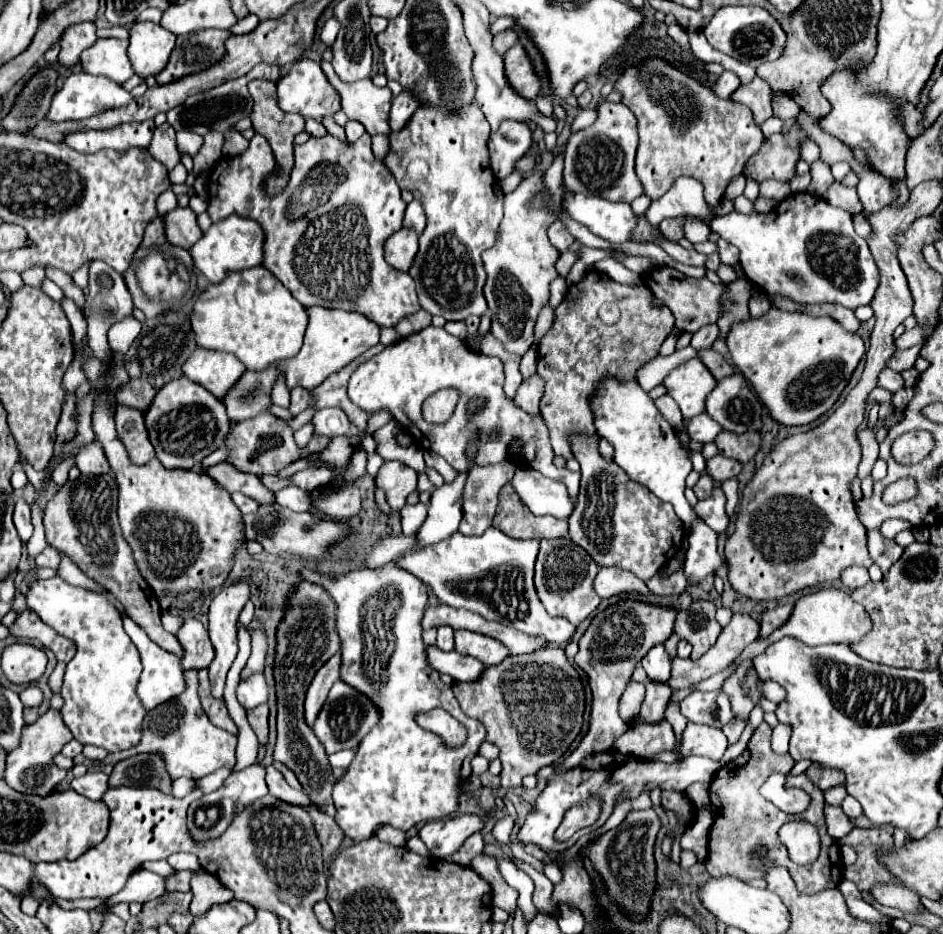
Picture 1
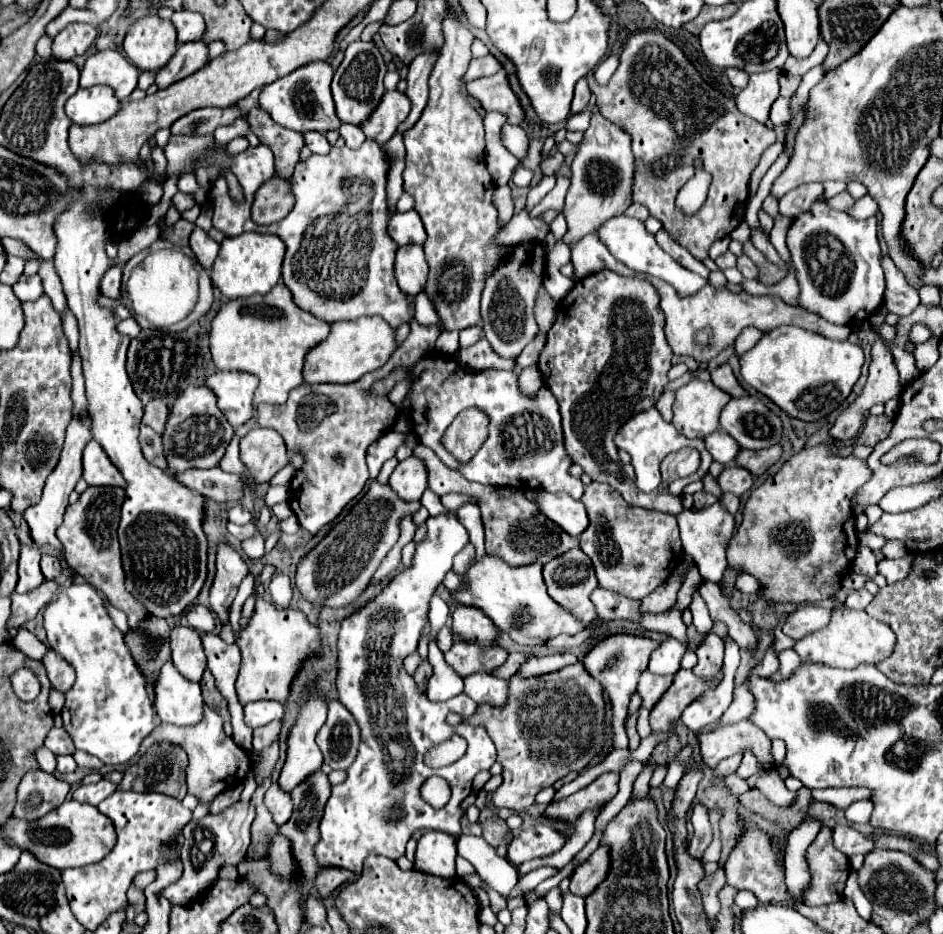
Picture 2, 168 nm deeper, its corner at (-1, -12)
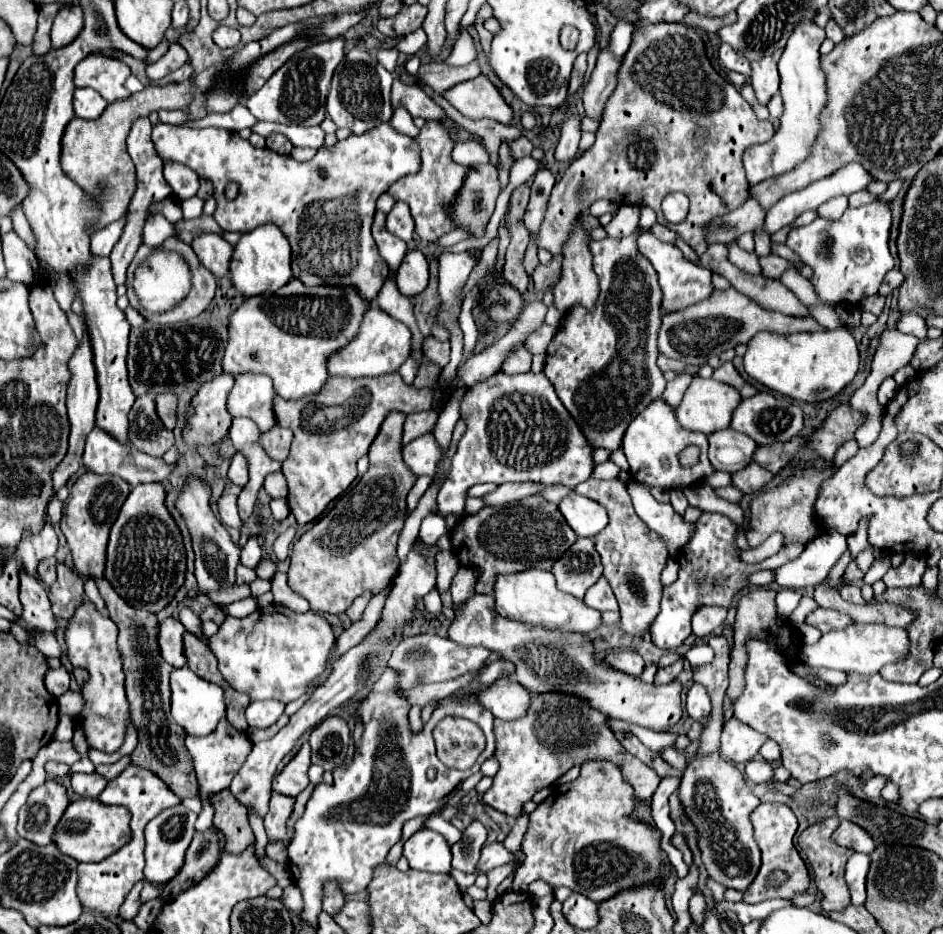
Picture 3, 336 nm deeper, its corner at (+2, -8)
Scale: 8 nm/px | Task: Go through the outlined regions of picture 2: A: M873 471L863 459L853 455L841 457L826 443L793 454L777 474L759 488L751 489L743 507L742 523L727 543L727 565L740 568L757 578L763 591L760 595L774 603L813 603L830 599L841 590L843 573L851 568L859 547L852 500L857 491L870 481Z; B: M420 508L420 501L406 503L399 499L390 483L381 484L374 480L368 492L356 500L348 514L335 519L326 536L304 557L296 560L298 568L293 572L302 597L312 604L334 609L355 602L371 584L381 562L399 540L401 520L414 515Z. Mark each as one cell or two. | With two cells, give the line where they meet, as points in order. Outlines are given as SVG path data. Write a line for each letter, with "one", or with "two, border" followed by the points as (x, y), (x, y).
A: one
B: one

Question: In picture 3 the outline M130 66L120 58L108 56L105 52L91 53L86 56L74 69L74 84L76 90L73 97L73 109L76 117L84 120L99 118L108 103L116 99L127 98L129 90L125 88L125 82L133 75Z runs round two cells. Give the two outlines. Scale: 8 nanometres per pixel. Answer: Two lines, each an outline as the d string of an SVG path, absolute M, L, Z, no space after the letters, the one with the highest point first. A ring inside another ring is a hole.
M105 52L91 53L74 69L76 88L90 87L99 92L106 103L127 98L129 90L125 82L133 75L130 66L120 58L108 56Z
M90 87L76 88L72 103L76 117L84 120L99 118L107 105L105 98Z

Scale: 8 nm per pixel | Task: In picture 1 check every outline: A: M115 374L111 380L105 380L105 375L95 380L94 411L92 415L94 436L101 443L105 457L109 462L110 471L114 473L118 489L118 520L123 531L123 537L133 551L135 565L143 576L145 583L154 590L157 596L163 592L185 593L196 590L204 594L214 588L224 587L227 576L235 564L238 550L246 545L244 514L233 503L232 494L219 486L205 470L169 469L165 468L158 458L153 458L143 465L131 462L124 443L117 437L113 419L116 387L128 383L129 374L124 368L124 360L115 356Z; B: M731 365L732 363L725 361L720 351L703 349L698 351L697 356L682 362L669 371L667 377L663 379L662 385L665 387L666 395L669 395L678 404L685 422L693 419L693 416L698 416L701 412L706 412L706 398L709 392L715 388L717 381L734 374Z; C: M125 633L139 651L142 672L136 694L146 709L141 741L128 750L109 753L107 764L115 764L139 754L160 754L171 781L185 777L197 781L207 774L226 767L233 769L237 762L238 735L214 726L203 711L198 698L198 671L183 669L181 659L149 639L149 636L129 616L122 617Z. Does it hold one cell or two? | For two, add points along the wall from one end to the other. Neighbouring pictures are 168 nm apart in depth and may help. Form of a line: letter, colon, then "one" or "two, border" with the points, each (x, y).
A: one
B: two, border (698, 355), (708, 371), (717, 380)
C: two, border (184, 669), (184, 689), (178, 695), (146, 711)

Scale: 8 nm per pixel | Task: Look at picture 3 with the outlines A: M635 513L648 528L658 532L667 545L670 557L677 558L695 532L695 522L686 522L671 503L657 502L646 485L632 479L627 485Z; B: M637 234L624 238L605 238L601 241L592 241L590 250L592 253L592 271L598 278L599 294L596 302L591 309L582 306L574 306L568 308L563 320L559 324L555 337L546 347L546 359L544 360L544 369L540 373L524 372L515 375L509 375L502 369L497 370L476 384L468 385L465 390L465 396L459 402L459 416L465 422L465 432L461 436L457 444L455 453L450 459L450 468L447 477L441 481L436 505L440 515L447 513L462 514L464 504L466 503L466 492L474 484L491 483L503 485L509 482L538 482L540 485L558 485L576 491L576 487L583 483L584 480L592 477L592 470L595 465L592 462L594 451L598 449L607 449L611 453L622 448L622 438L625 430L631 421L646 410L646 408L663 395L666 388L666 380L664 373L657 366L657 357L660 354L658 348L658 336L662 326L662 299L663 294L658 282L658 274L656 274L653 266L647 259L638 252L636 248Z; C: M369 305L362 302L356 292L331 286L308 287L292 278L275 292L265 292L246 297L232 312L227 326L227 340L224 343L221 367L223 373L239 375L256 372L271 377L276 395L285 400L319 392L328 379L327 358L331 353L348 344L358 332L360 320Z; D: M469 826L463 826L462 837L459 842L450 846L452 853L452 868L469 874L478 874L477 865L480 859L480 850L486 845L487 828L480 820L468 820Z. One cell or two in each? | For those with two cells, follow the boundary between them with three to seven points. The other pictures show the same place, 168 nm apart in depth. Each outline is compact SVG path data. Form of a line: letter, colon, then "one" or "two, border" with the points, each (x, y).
A: one
B: two, border (542, 370), (558, 399), (575, 422), (578, 430), (594, 450)
C: one
D: one

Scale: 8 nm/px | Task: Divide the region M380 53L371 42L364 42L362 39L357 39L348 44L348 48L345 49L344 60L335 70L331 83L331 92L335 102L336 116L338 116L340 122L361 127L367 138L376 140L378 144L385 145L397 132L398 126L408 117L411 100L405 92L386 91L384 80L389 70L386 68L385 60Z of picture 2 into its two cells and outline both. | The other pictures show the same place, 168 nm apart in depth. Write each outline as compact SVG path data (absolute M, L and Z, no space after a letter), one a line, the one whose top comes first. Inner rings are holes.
M357 39L345 49L344 60L335 70L331 83L331 92L336 107L336 116L342 123L362 127L364 121L370 118L375 108L380 104L387 92L384 84L389 71L379 50L371 42Z
M387 91L380 104L362 124L362 132L367 138L385 145L397 132L397 128L406 120L411 109L411 100L405 92Z

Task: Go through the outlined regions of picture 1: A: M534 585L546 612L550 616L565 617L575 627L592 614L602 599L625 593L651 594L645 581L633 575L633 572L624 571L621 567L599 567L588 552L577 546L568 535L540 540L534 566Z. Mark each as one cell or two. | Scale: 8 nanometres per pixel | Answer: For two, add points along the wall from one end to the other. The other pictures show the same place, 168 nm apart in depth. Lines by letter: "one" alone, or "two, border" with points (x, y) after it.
A: two, border (600, 567), (593, 578), (593, 590), (602, 598)

